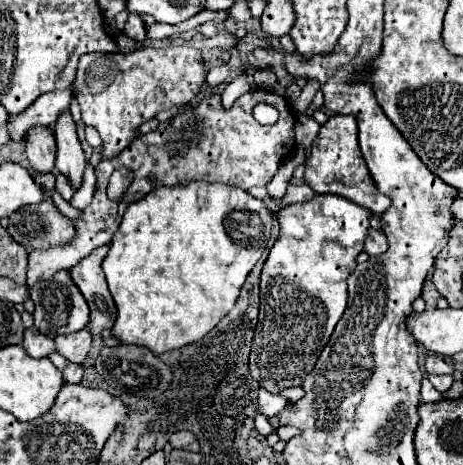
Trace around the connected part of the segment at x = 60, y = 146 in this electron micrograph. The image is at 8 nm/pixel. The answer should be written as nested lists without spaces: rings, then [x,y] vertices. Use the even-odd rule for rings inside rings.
[[[69,112],[59,116],[55,122],[55,138],[57,138],[57,164],[55,168],[69,180],[73,190],[79,190],[83,184],[83,172],[87,158],[77,140],[75,122]]]

